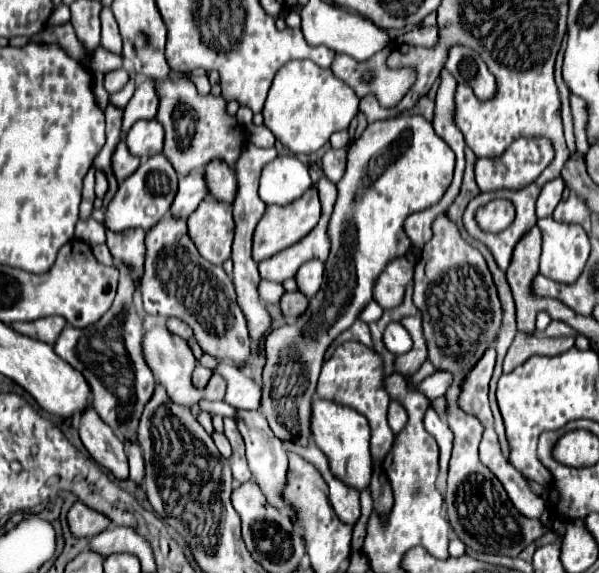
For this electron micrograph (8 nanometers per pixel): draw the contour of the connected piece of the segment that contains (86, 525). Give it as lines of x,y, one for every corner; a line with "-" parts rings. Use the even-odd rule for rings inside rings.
83,502
73,504
67,518
69,518
71,532
77,538
93,538
95,534
99,534
111,526
111,520
105,514
99,514
97,510
83,506

